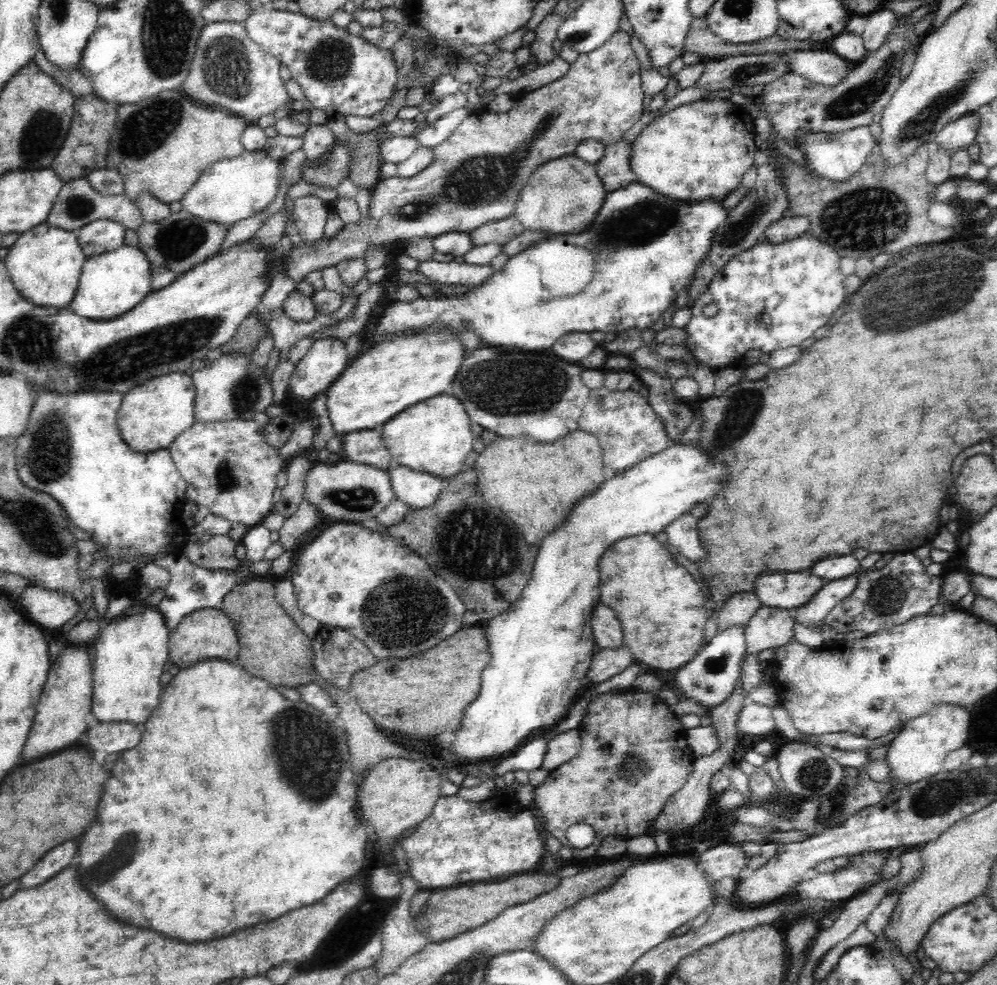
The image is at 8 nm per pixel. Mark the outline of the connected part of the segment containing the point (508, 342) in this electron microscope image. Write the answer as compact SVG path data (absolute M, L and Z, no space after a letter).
M639 182L614 189L607 192L602 208L588 228L578 233L547 234L512 256L502 272L492 273L470 294L392 302L378 323L373 342L382 343L394 336L416 336L432 331L451 332L460 338L466 328L472 328L488 346L542 350L550 348L558 338L570 332L620 334L636 329L645 335L650 334L651 327L659 321L664 310L675 303L682 290L693 284L703 257L710 253L714 232L726 220L727 213L722 201L674 200Z

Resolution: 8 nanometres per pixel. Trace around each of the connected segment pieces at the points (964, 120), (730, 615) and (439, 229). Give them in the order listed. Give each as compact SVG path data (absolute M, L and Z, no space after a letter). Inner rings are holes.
M968 113L943 126L941 131L934 136L934 142L952 154L974 143L977 132L978 115Z
M753 590L729 597L730 600L727 600L722 612L719 612L718 633L735 624L744 625L746 628L750 617L763 605Z
M616 31L602 46L593 50L593 52L588 52L585 54L579 54L579 58L572 64L568 72L558 78L558 80L553 80L536 90L531 90L524 92L516 97L514 106L508 110L508 112L487 112L485 110L475 111L472 114L469 114L465 119L462 120L460 126L458 126L453 133L441 143L437 144L433 148L433 152L436 152L436 160L426 168L426 170L420 171L420 174L416 174L411 178L403 177L390 177L382 179L382 182L377 182L377 184L372 188L372 202L370 202L370 218L362 218L362 224L350 224L346 223L346 226L332 238L326 238L322 236L320 240L312 242L312 244L307 244L307 242L301 241L297 247L291 248L291 252L288 257L285 257L283 254L282 248L277 245L276 248L272 248L272 252L269 255L269 260L271 260L271 268L268 269L267 275L271 276L271 280L276 275L276 271L280 272L281 270L287 272L287 275L292 282L296 284L300 283L302 280L305 280L306 275L314 270L322 271L327 267L336 267L336 264L342 262L342 260L352 260L353 258L364 258L364 252L374 246L374 244L387 244L390 247L390 242L400 241L400 238L418 238L422 237L435 237L445 232L472 232L475 228L481 227L483 224L502 220L513 216L515 209L515 204L518 202L519 196L521 194L522 188L526 186L530 175L545 162L548 160L554 160L561 156L572 155L576 150L576 147L585 140L597 140L602 142L606 147L608 145L614 144L623 138L623 134L632 128L636 121L642 116L642 100L644 100L644 93L642 91L642 81L640 81L639 73L639 61L636 58L636 54L632 50L630 45L631 36L624 31Z

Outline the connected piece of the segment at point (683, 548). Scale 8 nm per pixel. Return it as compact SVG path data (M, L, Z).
M690 513L680 515L671 522L661 537L676 546L676 550L692 562L702 558L702 542L698 540L698 520Z

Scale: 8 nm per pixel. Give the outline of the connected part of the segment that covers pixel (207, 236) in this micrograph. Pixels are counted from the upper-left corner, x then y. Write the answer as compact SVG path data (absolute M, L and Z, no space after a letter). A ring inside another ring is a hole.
M183 208L179 213L171 211L164 220L142 220L136 233L139 238L138 247L146 254L153 270L168 268L176 274L182 274L221 251L228 227L200 219Z

